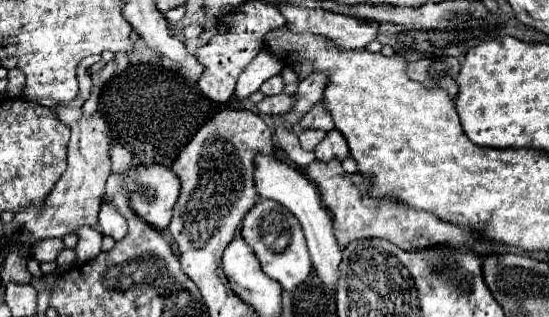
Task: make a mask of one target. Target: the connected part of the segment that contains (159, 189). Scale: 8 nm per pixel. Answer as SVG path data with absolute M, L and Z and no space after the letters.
M132 164L130 170L126 170L126 194L130 208L150 226L162 230L170 224L172 218L172 206L180 194L180 180L178 176L166 168L166 166L136 166Z

